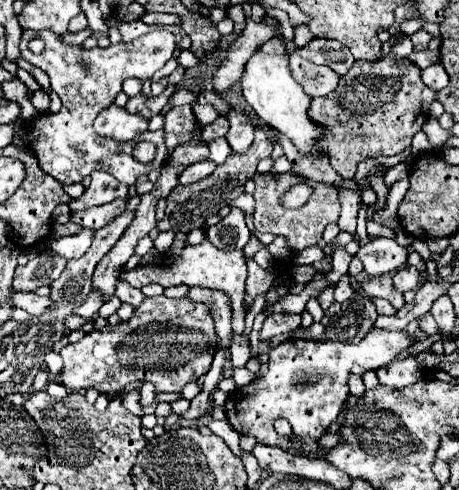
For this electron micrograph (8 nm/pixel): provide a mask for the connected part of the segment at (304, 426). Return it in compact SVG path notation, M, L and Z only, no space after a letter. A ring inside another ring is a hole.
M372 329L358 345L350 343L316 343L304 339L290 339L276 345L270 351L268 373L254 379L246 387L234 389L224 405L228 423L240 433L250 435L258 443L274 445L292 453L316 453L320 449L318 439L336 421L344 401L350 395L348 377L376 371L382 365L396 361L398 353L412 345L404 331ZM284 417L292 425L292 437L282 437L274 431L272 423Z

